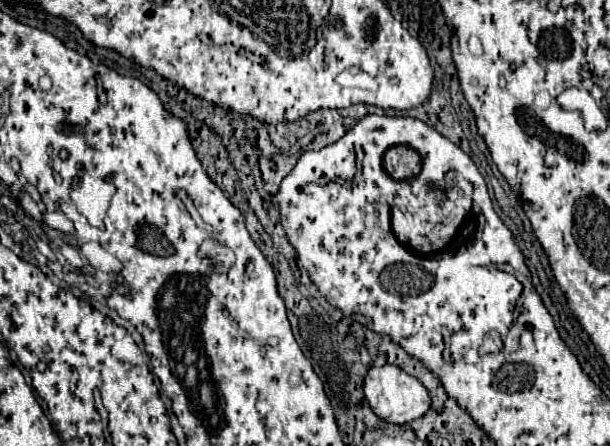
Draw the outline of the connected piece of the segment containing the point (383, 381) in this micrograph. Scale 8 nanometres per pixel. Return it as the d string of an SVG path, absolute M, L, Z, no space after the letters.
M391 364L369 368L365 378L365 398L369 400L369 406L379 418L393 424L409 424L421 418L431 408L431 396L427 394L427 388L415 376Z

